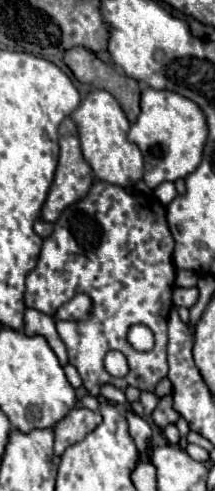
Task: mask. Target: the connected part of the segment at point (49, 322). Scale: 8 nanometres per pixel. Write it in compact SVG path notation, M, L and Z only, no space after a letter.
M25 309L25 319L23 319L23 333L25 335L43 335L49 343L49 347L53 349L53 353L57 355L59 363L61 365L67 365L67 351L65 351L65 345L63 341L59 339L57 335L57 329L55 329L55 317L51 315L45 315L37 309Z

